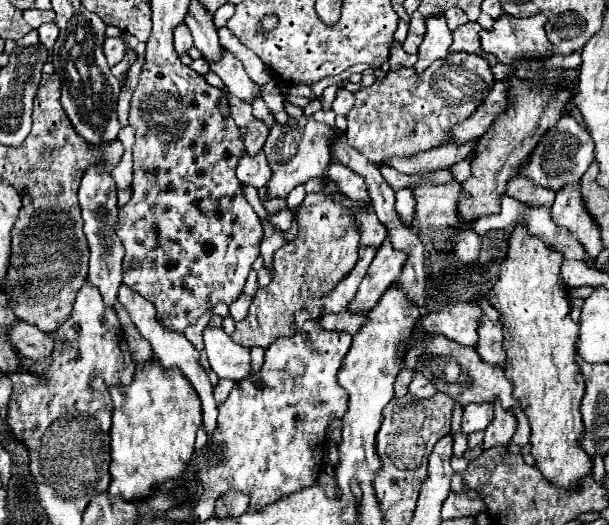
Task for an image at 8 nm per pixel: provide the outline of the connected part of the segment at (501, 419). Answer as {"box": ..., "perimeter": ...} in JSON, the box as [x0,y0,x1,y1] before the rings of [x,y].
{"box":[483,400,517,448],"perimeter":[[[495,400],[495,418],[485,430],[485,442],[483,448],[493,448],[497,444],[507,446],[513,438],[513,432],[517,428],[517,418],[511,414],[511,410],[503,410],[499,400]]]}

